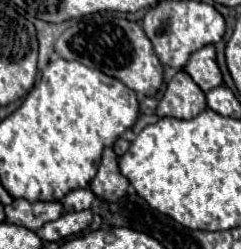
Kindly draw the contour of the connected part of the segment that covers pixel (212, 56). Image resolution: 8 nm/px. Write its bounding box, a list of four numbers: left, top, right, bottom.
[184,46,222,92]

